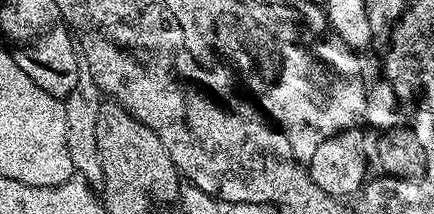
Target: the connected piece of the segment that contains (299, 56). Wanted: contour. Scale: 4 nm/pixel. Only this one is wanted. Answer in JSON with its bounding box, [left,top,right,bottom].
[262,38,366,162]

